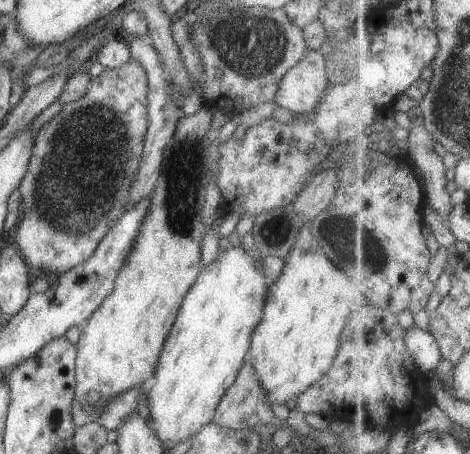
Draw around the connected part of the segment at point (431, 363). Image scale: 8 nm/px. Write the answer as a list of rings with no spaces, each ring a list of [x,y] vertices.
[[[414,325],[406,330],[406,343],[417,366],[429,377],[443,358],[440,344],[433,333]]]

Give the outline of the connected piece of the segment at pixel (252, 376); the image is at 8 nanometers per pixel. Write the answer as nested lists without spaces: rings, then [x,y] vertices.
[[[249,356],[245,358],[243,364],[239,367],[231,386],[227,387],[227,390],[225,390],[220,398],[210,422],[233,430],[253,429],[253,426],[257,426],[257,424],[275,426],[275,429],[277,429],[277,426],[285,426],[285,424],[277,422],[277,418],[271,413],[266,394],[263,392]]]

